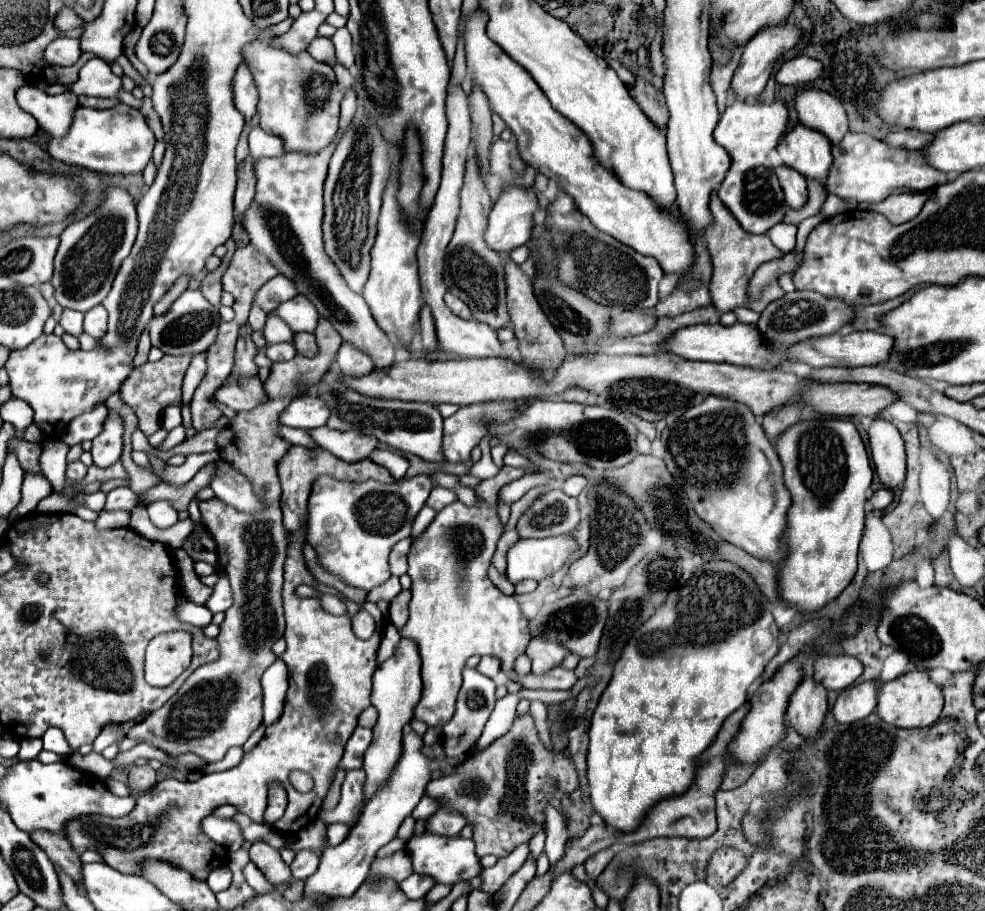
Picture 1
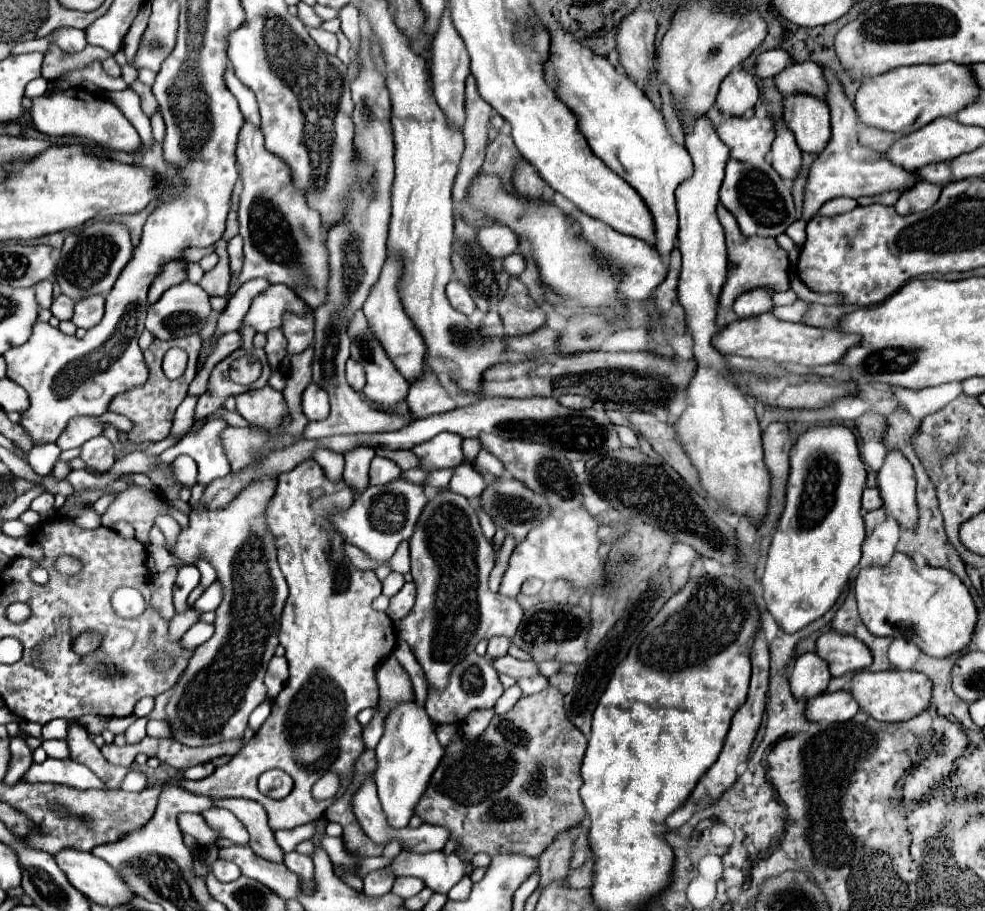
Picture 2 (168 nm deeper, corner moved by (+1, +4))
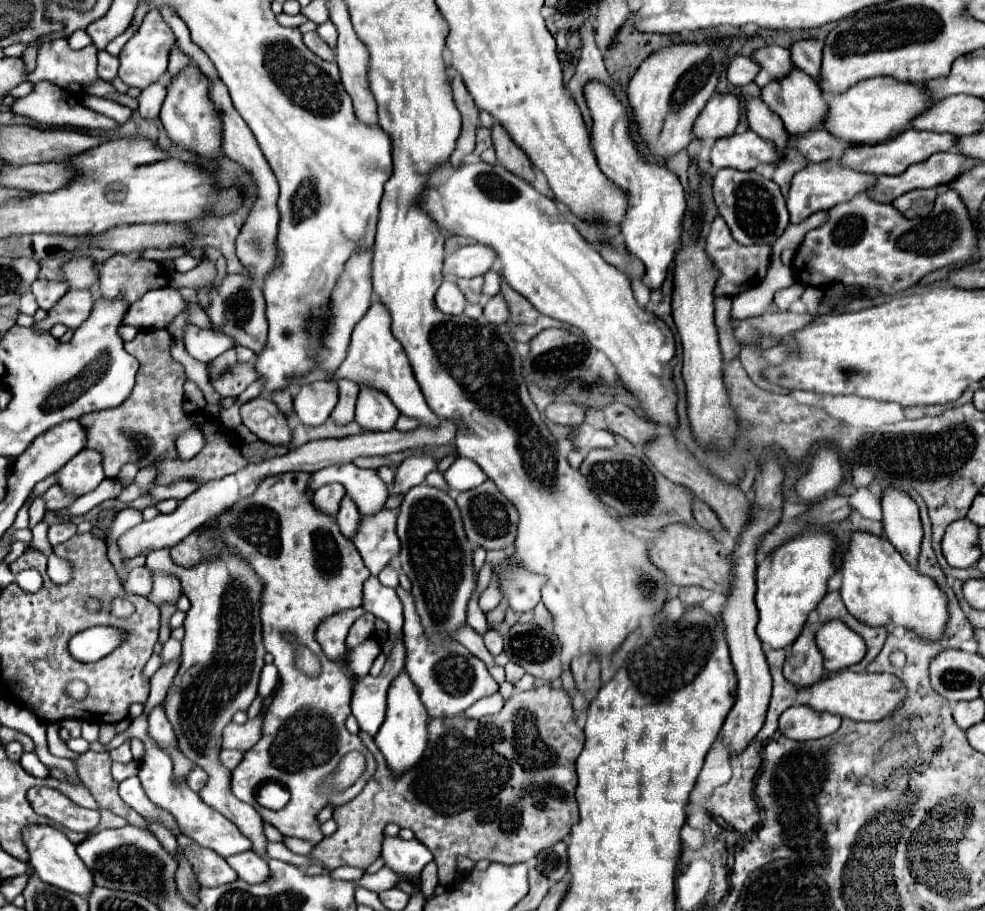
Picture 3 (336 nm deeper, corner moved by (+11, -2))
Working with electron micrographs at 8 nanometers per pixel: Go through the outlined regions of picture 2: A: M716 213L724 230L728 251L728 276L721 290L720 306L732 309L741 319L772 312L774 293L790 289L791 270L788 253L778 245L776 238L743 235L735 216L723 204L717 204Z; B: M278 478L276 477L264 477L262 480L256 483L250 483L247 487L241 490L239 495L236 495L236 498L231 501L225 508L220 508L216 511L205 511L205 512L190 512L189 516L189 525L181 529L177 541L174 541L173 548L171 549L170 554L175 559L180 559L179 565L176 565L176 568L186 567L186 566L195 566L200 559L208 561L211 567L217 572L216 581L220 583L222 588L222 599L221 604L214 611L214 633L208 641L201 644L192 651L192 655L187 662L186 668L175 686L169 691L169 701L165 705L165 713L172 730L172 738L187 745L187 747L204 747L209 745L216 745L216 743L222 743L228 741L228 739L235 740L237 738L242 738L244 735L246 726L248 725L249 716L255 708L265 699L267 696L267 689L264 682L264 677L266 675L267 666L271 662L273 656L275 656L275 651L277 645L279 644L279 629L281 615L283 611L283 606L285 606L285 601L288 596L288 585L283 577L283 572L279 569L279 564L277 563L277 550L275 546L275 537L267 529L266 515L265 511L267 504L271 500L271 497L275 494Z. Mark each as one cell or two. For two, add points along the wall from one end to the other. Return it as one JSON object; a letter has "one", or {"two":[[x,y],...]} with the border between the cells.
{"A":{"two":[[776,291],[769,286],[747,290],[732,303],[731,308]]},"B":"one"}

